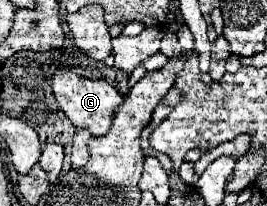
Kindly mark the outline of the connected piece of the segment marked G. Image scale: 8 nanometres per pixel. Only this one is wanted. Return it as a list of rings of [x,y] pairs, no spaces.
[[[57,69],[53,75],[53,95],[61,107],[61,111],[71,119],[75,127],[89,129],[91,135],[101,137],[109,131],[111,121],[115,117],[117,107],[123,103],[123,95],[109,85],[107,81],[91,81],[85,77],[79,77],[67,69]]]

